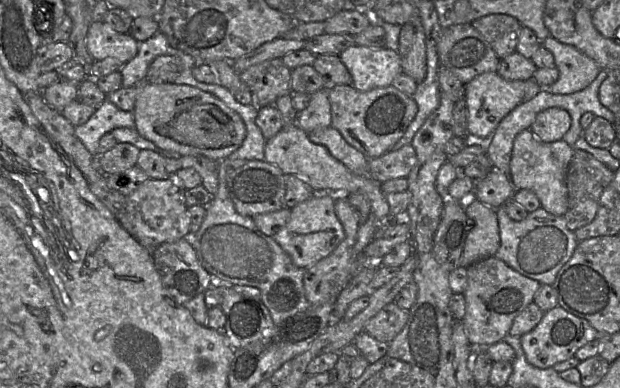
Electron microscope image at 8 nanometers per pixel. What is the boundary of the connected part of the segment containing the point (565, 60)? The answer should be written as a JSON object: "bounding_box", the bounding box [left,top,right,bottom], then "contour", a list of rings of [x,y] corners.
{"bounding_box":[541,36,598,94],"contour":[[[549,36],[541,44],[552,52],[559,70],[558,80],[543,89],[554,94],[571,94],[585,89],[597,77],[598,64],[572,45]]]}

